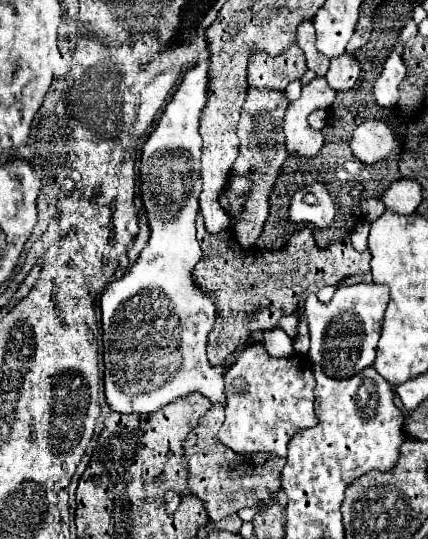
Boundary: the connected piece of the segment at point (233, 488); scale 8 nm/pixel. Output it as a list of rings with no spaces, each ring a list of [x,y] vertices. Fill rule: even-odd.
[[[212,405],[210,411],[206,411],[198,425],[188,433],[188,439],[184,443],[184,455],[188,459],[188,481],[186,487],[192,495],[196,495],[212,521],[218,521],[230,513],[236,513],[238,509],[250,505],[258,507],[260,503],[272,503],[274,491],[280,489],[280,475],[284,467],[284,459],[274,455],[240,455],[234,453],[228,447],[222,447],[214,435],[218,433],[218,427],[226,419],[226,408],[220,405]]]

